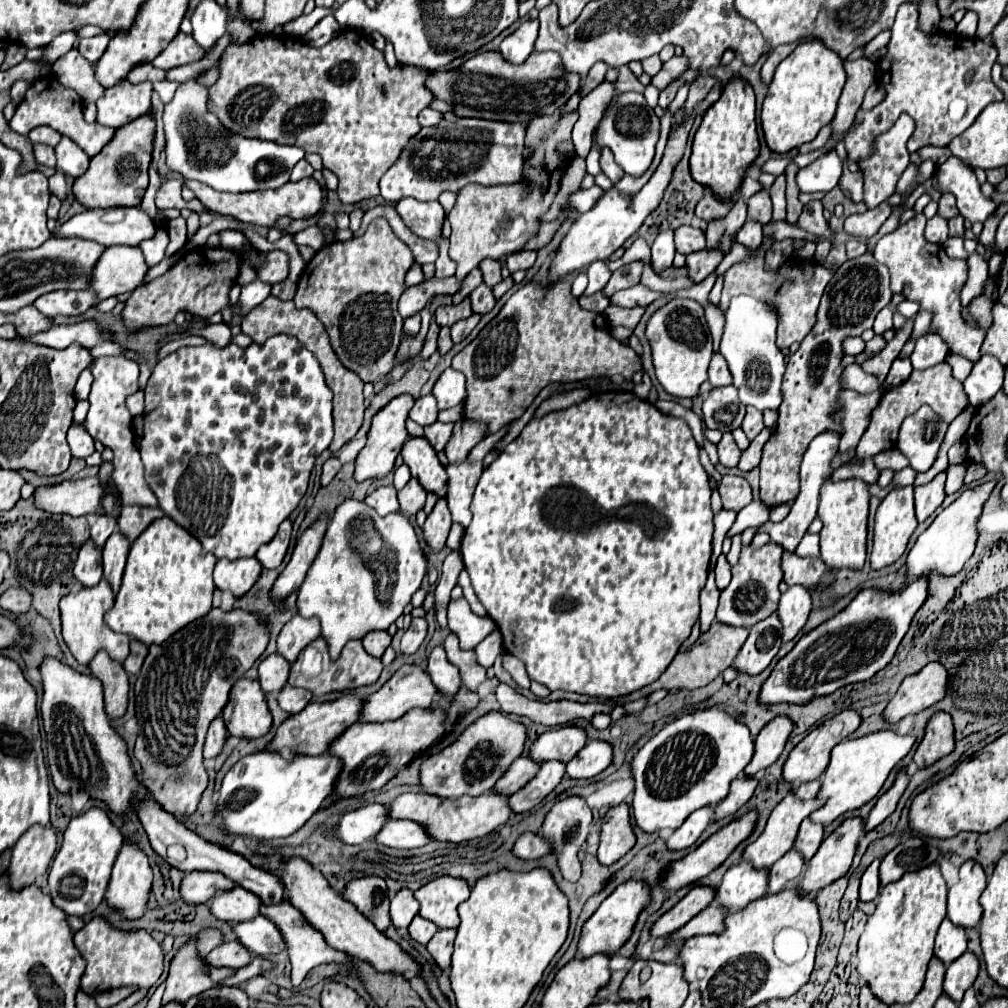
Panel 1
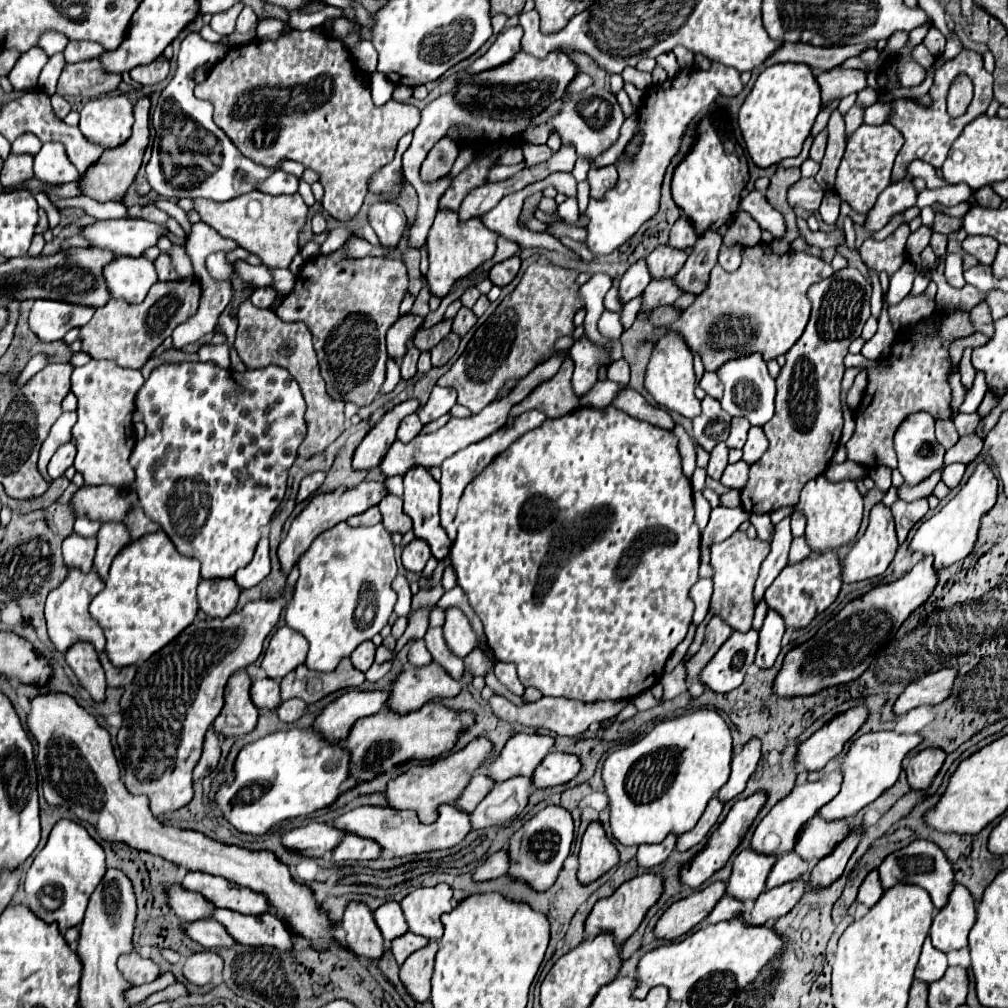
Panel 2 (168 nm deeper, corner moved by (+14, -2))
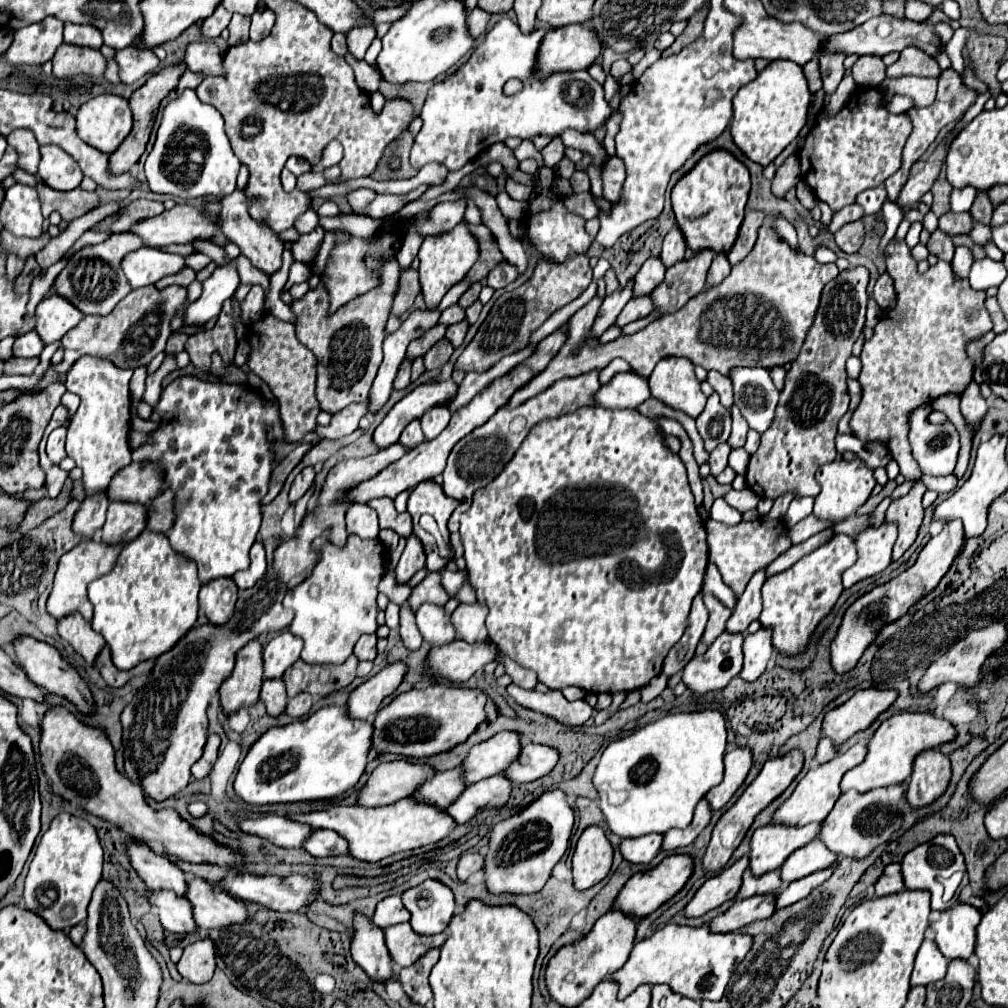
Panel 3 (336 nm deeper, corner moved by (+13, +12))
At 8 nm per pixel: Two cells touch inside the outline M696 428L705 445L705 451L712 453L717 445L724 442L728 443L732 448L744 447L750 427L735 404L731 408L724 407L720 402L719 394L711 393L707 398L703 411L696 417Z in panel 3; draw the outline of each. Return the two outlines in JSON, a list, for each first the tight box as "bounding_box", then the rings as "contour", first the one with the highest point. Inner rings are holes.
[{"bounding_box":[696,393,732,453],"contour":[[[711,393],[700,415],[696,417],[696,428],[705,445],[705,451],[712,453],[720,443],[727,442],[732,428],[730,408],[720,402],[719,394]]]},{"bounding_box":[726,404,750,448],"contour":[[[735,404],[730,408],[730,411],[732,414],[732,428],[726,443],[732,448],[744,447],[747,432],[750,428],[749,424],[744,420],[740,409],[738,409]]]}]

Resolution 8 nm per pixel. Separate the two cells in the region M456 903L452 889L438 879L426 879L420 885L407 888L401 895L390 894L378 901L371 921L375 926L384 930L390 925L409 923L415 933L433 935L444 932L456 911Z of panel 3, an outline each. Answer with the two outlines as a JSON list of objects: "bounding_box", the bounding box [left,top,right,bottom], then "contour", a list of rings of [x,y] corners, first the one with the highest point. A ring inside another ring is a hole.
[{"bounding_box":[400,879,456,935],"contour":[[[426,879],[420,885],[407,888],[400,896],[410,914],[408,923],[421,935],[444,932],[456,911],[452,889],[438,879]]]},{"bounding_box":[371,894,410,930],"contour":[[[390,894],[382,901],[378,901],[371,921],[375,926],[384,930],[390,925],[407,923],[410,921],[410,914],[404,908],[399,894]]]}]

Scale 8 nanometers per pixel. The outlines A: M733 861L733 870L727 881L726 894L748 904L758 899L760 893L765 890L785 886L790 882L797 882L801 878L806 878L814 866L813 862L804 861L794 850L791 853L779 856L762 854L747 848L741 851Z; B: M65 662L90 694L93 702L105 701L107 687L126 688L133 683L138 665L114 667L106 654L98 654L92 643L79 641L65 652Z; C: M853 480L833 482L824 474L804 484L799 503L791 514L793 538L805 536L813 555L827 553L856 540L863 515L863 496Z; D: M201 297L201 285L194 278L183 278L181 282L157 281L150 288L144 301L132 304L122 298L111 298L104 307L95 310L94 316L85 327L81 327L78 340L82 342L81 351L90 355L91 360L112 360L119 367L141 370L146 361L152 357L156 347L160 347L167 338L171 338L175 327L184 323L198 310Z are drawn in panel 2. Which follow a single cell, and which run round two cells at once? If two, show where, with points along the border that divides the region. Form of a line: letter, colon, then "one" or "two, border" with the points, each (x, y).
A: two, border (779, 856), (767, 875), (765, 889)
B: two, border (99, 654), (98, 659), (104, 672), (107, 686)
C: two, border (795, 510), (797, 509), (806, 519), (805, 535)
D: one

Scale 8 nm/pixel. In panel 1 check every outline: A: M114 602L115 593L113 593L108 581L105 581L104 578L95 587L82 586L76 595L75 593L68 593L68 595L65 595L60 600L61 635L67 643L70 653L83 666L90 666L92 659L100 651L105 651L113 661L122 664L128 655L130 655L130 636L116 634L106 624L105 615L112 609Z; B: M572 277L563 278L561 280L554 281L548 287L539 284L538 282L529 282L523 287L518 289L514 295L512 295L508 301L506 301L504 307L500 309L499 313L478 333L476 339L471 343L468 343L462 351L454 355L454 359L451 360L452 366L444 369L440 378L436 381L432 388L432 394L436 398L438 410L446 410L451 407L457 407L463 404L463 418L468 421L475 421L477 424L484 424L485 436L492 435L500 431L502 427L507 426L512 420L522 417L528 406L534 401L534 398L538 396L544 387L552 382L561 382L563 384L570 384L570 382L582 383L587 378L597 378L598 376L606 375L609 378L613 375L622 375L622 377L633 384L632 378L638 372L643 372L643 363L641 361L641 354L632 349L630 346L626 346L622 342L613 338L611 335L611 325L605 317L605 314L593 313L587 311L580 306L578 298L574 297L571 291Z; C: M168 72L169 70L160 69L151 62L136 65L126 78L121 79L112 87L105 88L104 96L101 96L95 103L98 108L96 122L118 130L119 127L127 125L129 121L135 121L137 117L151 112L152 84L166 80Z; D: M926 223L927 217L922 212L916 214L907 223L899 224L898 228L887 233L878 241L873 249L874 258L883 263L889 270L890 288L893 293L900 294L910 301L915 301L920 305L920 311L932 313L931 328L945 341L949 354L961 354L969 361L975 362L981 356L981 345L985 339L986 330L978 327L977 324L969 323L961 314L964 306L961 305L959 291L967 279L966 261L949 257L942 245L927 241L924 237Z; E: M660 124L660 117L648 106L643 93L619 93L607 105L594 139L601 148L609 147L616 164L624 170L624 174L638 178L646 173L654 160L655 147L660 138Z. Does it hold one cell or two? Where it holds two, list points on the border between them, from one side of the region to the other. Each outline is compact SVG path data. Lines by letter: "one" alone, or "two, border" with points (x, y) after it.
A: one
B: two, border (451, 366), (458, 370), (465, 379), (463, 403)
C: two, border (125, 78), (135, 83), (146, 79), (153, 83)
D: one
E: one

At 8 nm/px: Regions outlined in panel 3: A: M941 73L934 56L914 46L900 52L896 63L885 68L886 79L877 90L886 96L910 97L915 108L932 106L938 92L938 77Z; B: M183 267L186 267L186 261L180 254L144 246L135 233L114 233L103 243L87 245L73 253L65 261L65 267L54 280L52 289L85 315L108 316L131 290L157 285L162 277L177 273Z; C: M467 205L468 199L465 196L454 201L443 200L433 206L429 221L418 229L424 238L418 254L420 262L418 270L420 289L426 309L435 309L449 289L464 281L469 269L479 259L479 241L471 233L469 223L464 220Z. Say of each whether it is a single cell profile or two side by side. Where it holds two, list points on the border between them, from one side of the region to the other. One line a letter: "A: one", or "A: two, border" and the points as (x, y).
A: two, border (886, 78), (903, 75), (934, 76), (937, 78)
B: two, border (143, 246), (131, 250), (121, 260), (120, 268), (132, 289)
C: two, border (463, 220), (449, 231), (441, 231), (436, 235), (428, 235), (424, 238)

